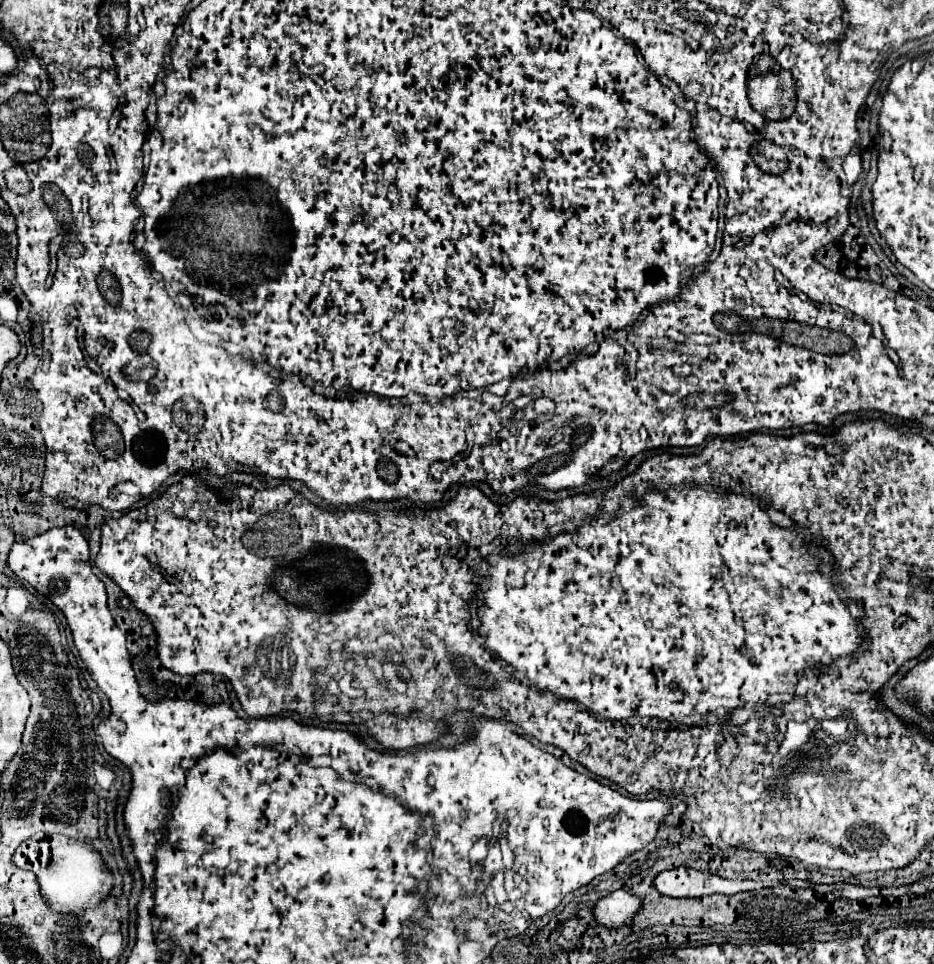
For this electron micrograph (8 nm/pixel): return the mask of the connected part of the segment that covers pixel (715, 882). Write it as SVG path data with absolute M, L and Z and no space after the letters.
M673 868L655 878L655 888L671 898L699 898L709 894L737 894L743 890L761 888L761 882L727 880L717 874L701 872L695 868Z

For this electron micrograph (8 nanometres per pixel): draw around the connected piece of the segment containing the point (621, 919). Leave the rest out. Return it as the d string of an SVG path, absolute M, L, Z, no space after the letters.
M615 890L609 896L601 898L595 906L595 918L607 928L619 928L631 922L633 914L641 908L641 898L625 890Z

